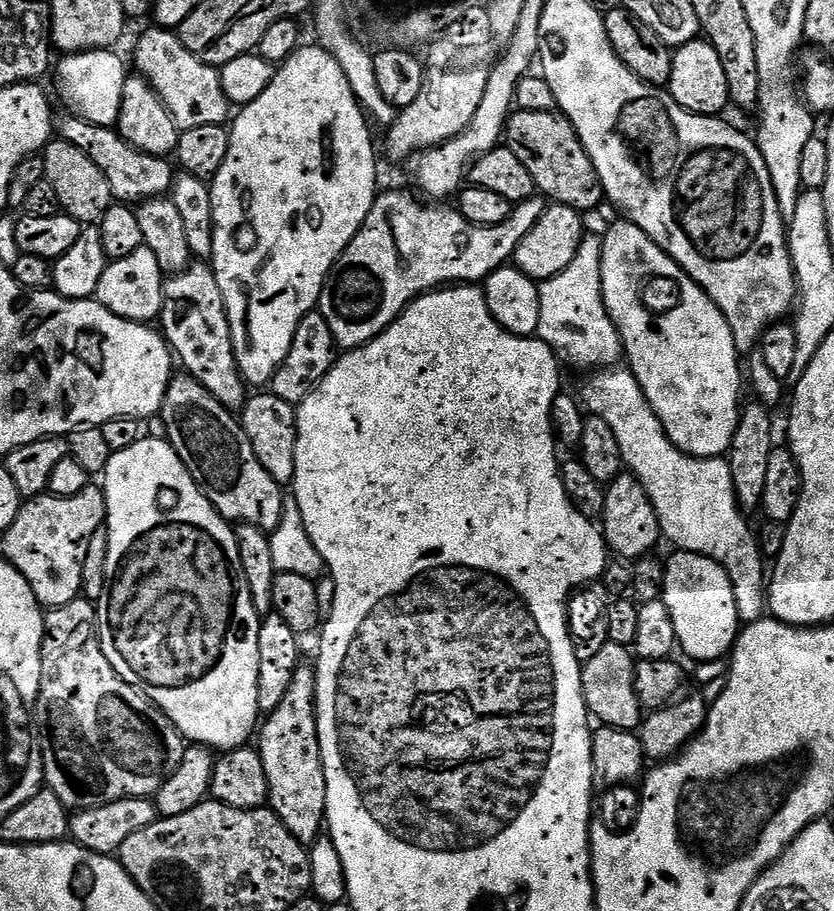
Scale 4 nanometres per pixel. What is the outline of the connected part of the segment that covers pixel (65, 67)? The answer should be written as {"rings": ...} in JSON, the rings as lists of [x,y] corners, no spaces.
{"rings":[[[93,48],[91,52],[73,52],[63,57],[60,65],[55,65],[56,92],[66,107],[81,120],[97,124],[103,128],[113,127],[122,106],[122,86],[126,69],[124,60],[115,56],[115,51]]]}

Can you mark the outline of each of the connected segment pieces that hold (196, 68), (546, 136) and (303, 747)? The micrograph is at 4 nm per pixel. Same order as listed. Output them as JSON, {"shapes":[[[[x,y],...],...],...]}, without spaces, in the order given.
{"shapes":[[[[152,26],[140,36],[136,44],[135,71],[150,81],[152,89],[162,98],[166,110],[170,110],[181,132],[194,130],[194,126],[227,125],[230,120],[230,105],[220,85],[219,71],[213,65],[203,64],[186,46],[182,46],[175,31]]],[[[513,111],[508,117],[508,126],[504,129],[503,139],[506,141],[506,147],[514,150],[514,155],[522,161],[522,166],[530,170],[530,178],[534,178],[537,193],[543,194],[549,201],[575,208],[581,214],[587,214],[591,208],[605,203],[604,187],[594,170],[594,162],[590,162],[590,154],[586,154],[572,123],[559,111]]],[[[301,663],[300,668],[294,670],[294,679],[286,690],[286,698],[278,702],[278,710],[267,713],[259,729],[258,740],[259,736],[258,751],[262,758],[262,766],[266,766],[268,804],[284,823],[286,830],[290,830],[290,834],[294,834],[294,838],[298,838],[300,844],[311,846],[316,843],[326,824],[326,774],[320,753],[316,721],[316,670],[311,663]]]]}

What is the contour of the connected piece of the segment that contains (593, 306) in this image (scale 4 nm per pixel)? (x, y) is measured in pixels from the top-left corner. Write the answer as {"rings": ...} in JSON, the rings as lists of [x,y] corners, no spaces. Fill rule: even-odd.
{"rings":[[[585,234],[578,246],[578,254],[574,254],[574,262],[562,270],[554,278],[543,281],[540,289],[540,309],[538,310],[538,326],[536,336],[552,347],[561,361],[573,364],[576,368],[587,370],[603,370],[619,365],[622,360],[620,331],[614,326],[610,314],[606,310],[604,291],[602,290],[602,250],[603,239],[599,235]]]}

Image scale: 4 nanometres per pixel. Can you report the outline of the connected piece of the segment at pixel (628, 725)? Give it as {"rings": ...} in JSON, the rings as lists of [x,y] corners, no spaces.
{"rings":[[[606,643],[594,658],[583,661],[580,677],[584,701],[589,713],[600,719],[601,725],[611,728],[639,729],[642,723],[642,707],[638,694],[635,692],[635,672],[637,661],[633,653],[617,644]]]}

